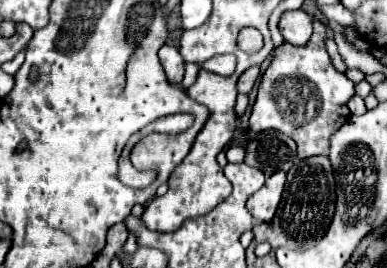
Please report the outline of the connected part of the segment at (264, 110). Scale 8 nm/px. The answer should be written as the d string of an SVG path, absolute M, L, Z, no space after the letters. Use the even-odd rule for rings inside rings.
M314 19L314 33L302 47L282 43L274 49L274 59L264 71L258 97L250 115L250 131L260 133L276 129L290 135L298 145L298 157L330 153L330 137L350 119L346 101L354 95L354 83L340 73L324 47L326 25Z

